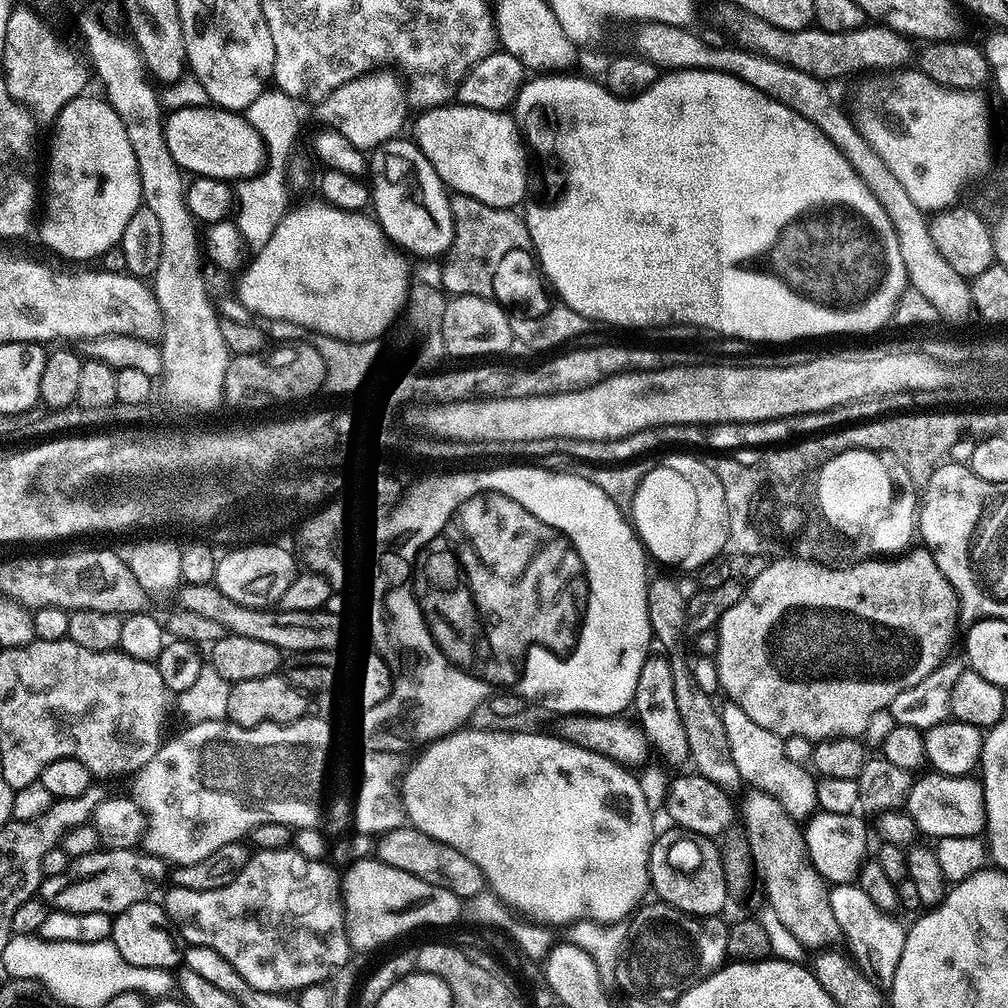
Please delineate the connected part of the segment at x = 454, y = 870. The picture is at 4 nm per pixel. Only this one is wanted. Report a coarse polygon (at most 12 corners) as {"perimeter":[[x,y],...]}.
{"perimeter":[[390,829],[374,856],[461,898],[486,888],[462,850]]}

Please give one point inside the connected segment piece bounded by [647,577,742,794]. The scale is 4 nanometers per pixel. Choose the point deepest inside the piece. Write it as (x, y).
(709, 751)

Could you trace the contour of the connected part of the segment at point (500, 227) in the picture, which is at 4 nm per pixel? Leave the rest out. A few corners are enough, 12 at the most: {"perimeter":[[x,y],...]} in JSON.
{"perimeter":[[451,197],[440,280],[452,296],[494,300],[504,250],[530,238],[524,217]]}

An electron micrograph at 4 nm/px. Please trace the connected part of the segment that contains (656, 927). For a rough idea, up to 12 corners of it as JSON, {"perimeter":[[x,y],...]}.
{"perimeter":[[669,904],[631,917],[614,980],[673,1003],[729,959],[729,925]]}

